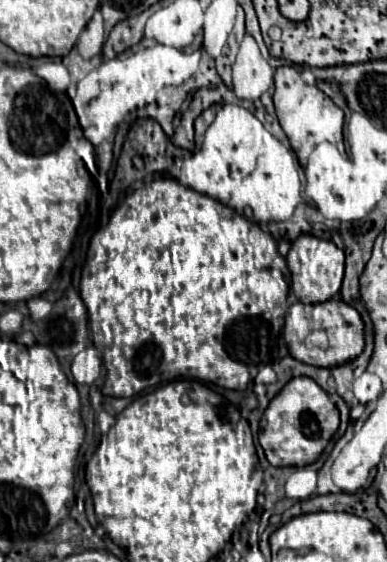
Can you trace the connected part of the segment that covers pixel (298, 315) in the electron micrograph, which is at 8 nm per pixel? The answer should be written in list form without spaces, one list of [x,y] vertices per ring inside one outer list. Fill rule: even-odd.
[[[329,299],[325,303],[315,303],[315,305],[305,305],[305,303],[293,303],[287,311],[287,317],[285,317],[285,329],[283,329],[283,339],[289,347],[289,353],[307,363],[307,365],[315,365],[315,367],[337,367],[337,365],[343,365],[351,359],[355,359],[361,351],[363,351],[363,321],[361,321],[361,315],[351,307],[347,305],[345,301],[341,299]],[[313,329],[323,329],[327,331],[327,337],[329,337],[329,347],[323,351],[323,349],[307,349],[305,347],[305,337],[313,331]]]

